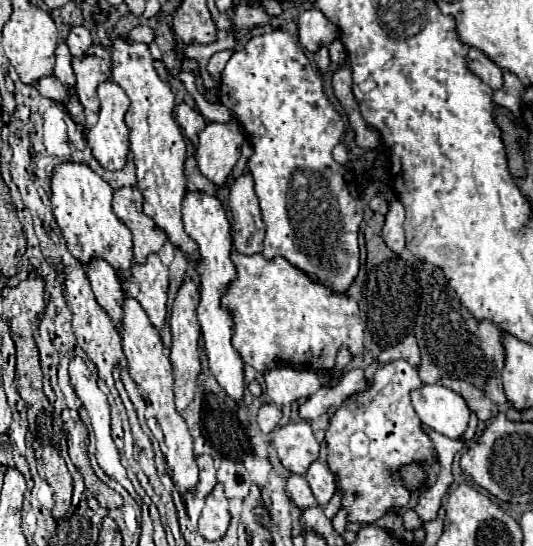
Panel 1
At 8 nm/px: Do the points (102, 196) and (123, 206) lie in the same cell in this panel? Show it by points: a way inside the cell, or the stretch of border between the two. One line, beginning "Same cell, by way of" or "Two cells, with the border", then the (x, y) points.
Two cells, with the border (115, 191), (111, 205), (116, 216), (126, 224), (132, 233), (134, 262)

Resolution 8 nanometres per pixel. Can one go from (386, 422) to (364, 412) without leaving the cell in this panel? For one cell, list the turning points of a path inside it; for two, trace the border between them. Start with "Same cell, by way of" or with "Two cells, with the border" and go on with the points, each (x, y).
Same cell, by way of (375, 416)

